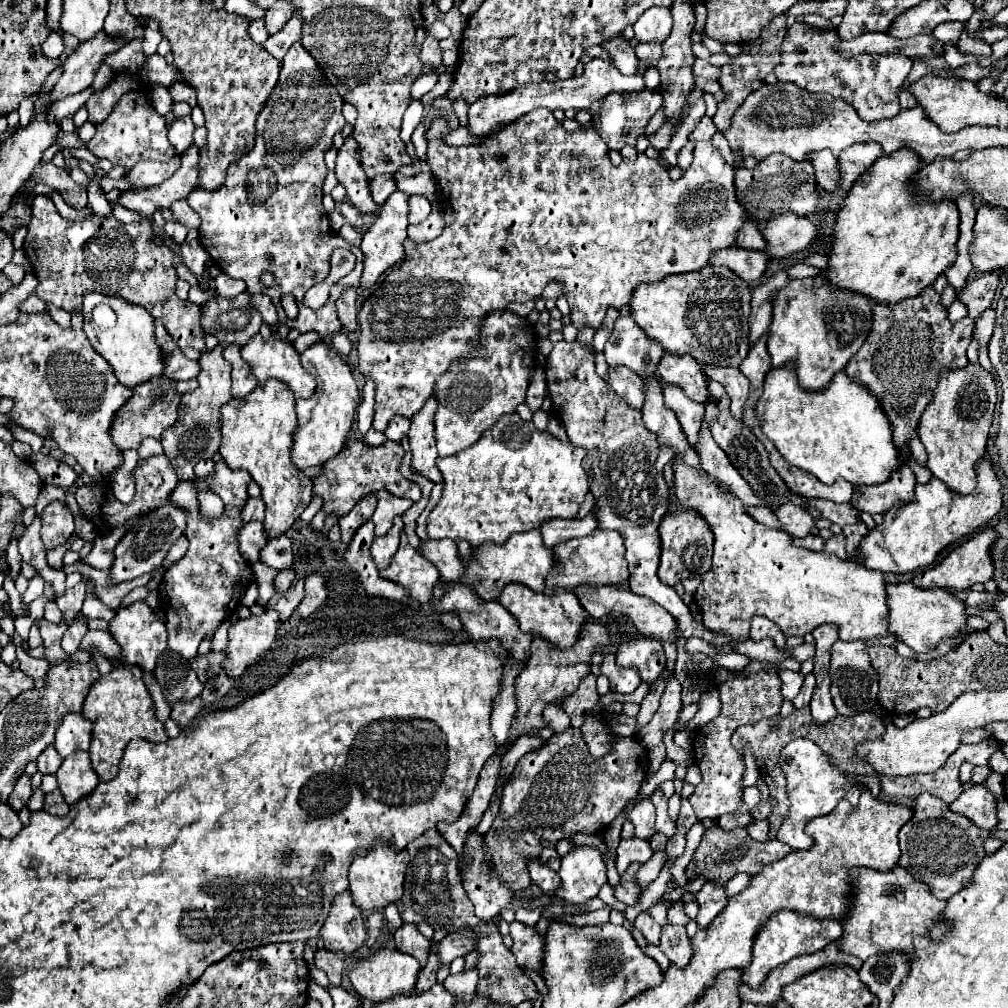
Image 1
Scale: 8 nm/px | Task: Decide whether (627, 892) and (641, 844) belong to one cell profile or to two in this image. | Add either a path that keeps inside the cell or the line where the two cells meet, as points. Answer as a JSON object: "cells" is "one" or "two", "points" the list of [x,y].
{"cells":"two","points":[[620,874],[623,874],[627,870],[627,867],[629,867],[629,865],[632,865],[633,863],[637,862],[641,864]]}

